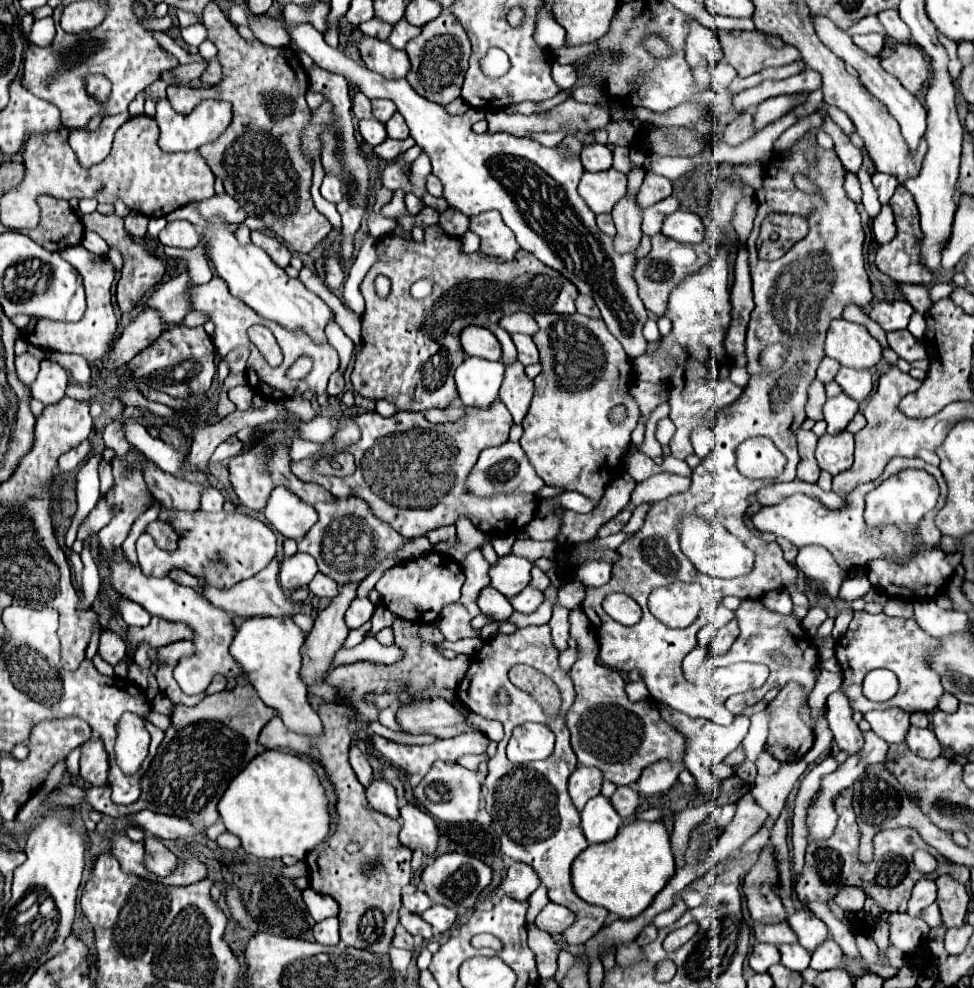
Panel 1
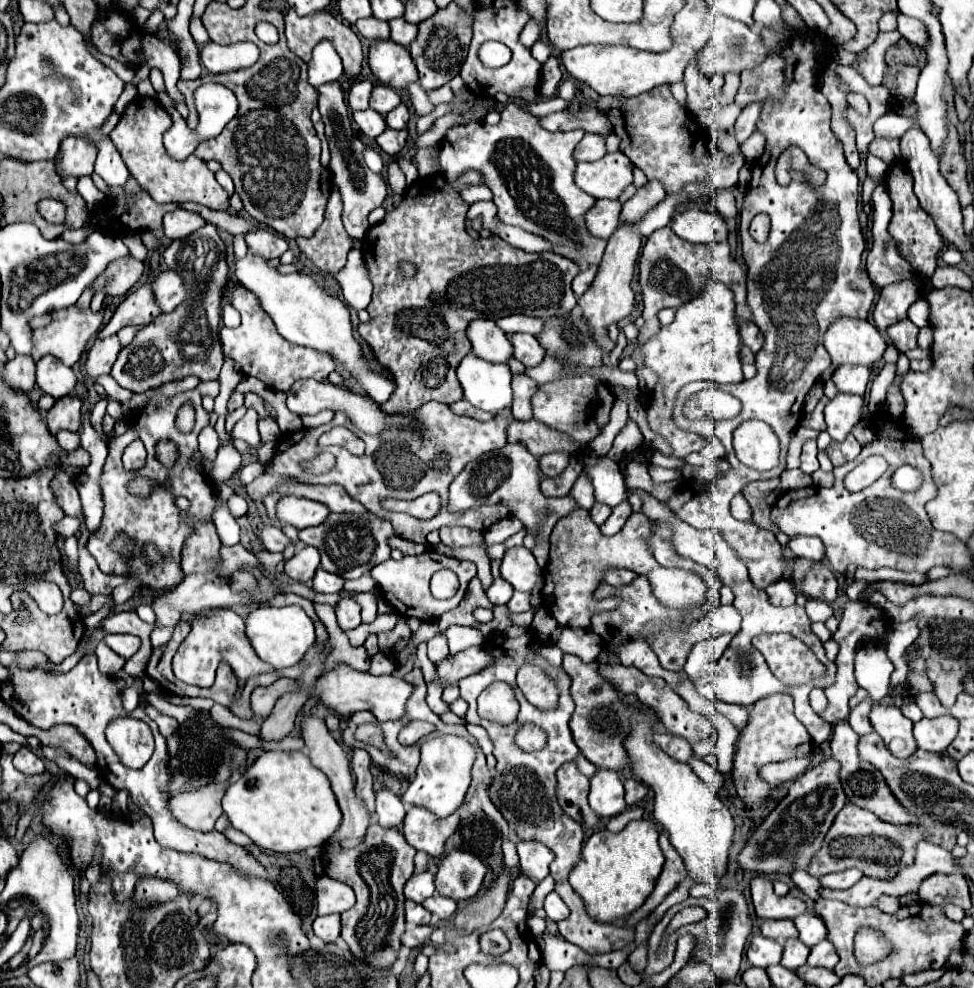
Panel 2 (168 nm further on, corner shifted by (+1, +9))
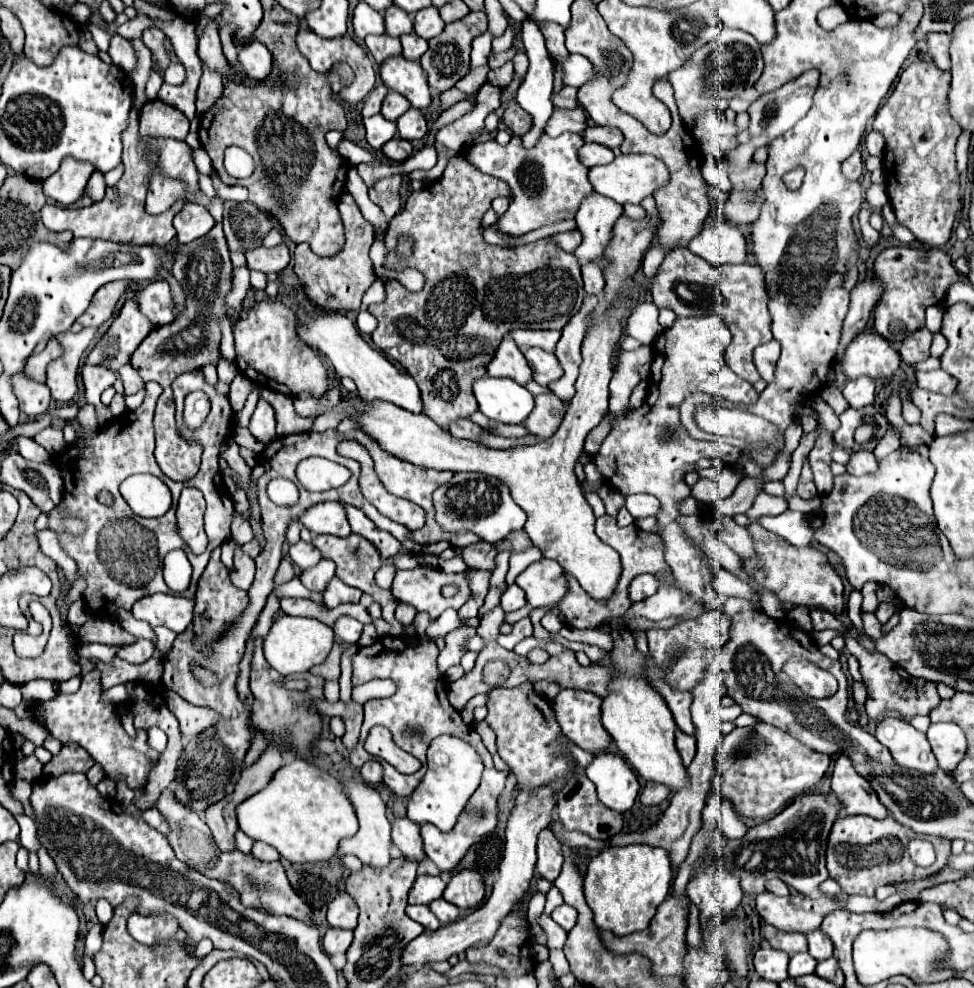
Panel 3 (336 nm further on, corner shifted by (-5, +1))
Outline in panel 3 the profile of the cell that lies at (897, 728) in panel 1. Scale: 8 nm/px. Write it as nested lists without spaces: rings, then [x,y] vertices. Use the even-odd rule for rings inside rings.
[[[904,720],[878,722],[876,738],[890,750],[894,762],[902,768],[914,768],[918,772],[934,772],[938,768],[926,734]]]

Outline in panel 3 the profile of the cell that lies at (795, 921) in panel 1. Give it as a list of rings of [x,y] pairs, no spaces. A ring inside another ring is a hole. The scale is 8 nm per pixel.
[[[812,930],[812,932],[806,934],[806,938],[808,938],[808,952],[810,952],[818,962],[822,962],[822,960],[826,960],[826,958],[832,956],[834,946],[832,946],[830,938],[828,938],[822,930]]]

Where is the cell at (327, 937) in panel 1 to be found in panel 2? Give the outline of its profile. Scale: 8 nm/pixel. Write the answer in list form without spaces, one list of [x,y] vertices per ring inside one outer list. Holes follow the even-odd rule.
[[[330,914],[330,916],[320,916],[314,920],[314,934],[320,936],[324,942],[338,942],[340,938],[340,916]]]

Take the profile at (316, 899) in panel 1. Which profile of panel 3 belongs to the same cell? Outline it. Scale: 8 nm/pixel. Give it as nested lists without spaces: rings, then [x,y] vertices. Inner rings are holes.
[[[338,892],[336,898],[328,904],[328,924],[332,928],[356,928],[358,920],[358,906],[356,902],[346,894]]]

